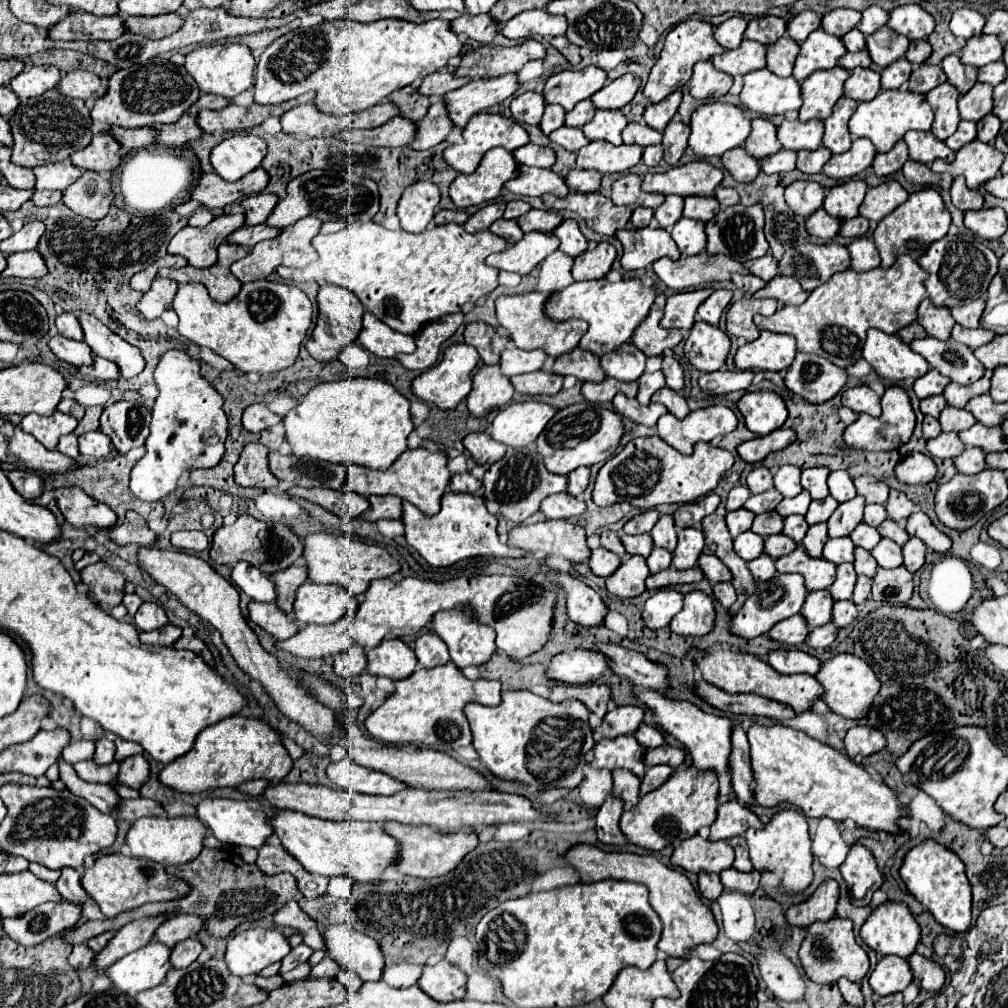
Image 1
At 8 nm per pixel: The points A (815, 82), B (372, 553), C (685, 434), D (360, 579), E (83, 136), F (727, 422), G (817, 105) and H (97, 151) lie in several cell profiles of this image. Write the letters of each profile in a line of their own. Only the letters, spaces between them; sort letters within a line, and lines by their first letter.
A G
B D
C F
E
H

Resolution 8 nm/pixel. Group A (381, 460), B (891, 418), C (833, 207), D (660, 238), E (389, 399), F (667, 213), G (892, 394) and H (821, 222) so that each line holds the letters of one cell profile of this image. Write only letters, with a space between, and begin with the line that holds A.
A E
B G
C
D
F
H

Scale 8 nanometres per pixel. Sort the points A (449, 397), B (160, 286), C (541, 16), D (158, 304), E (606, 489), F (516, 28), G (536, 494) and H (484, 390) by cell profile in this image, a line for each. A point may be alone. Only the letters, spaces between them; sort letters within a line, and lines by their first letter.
A
B D
C F
E
G
H

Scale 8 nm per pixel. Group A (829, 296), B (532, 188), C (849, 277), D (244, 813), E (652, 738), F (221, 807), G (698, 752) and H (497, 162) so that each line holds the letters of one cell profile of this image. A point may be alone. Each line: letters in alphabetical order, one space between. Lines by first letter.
A C
B
D F
E
G
H

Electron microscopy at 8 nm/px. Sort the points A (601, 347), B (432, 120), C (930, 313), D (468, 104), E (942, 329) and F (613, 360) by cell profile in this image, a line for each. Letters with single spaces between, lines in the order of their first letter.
A
B
C E
D
F

